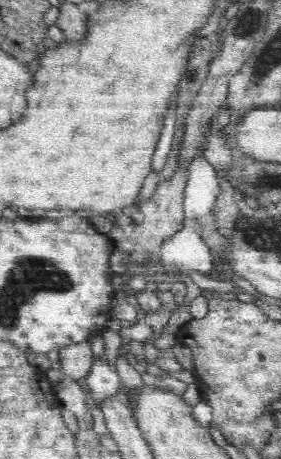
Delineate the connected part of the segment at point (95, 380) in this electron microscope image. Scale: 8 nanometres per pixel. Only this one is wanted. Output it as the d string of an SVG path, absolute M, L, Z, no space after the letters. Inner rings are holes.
M103 355L100 358L94 359L92 368L85 377L88 389L98 409L101 409L100 403L106 397L113 397L119 393L119 385L121 385L118 371L115 369L115 366L109 364L107 355Z

